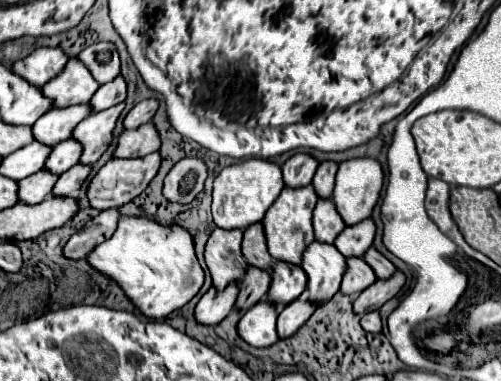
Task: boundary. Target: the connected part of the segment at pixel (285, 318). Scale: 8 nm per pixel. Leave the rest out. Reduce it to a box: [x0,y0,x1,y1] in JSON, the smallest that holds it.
[278,294,318,338]

